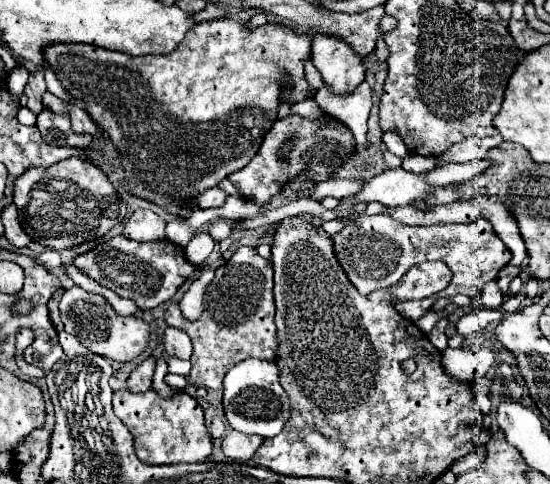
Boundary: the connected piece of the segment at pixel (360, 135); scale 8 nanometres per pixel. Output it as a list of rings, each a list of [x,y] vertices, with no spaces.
[[[361,82],[347,96],[333,96],[325,90],[325,86],[321,86],[315,94],[315,102],[329,116],[343,120],[343,124],[351,128],[355,142],[359,146],[367,142],[367,118],[373,104],[373,92],[367,82]]]

